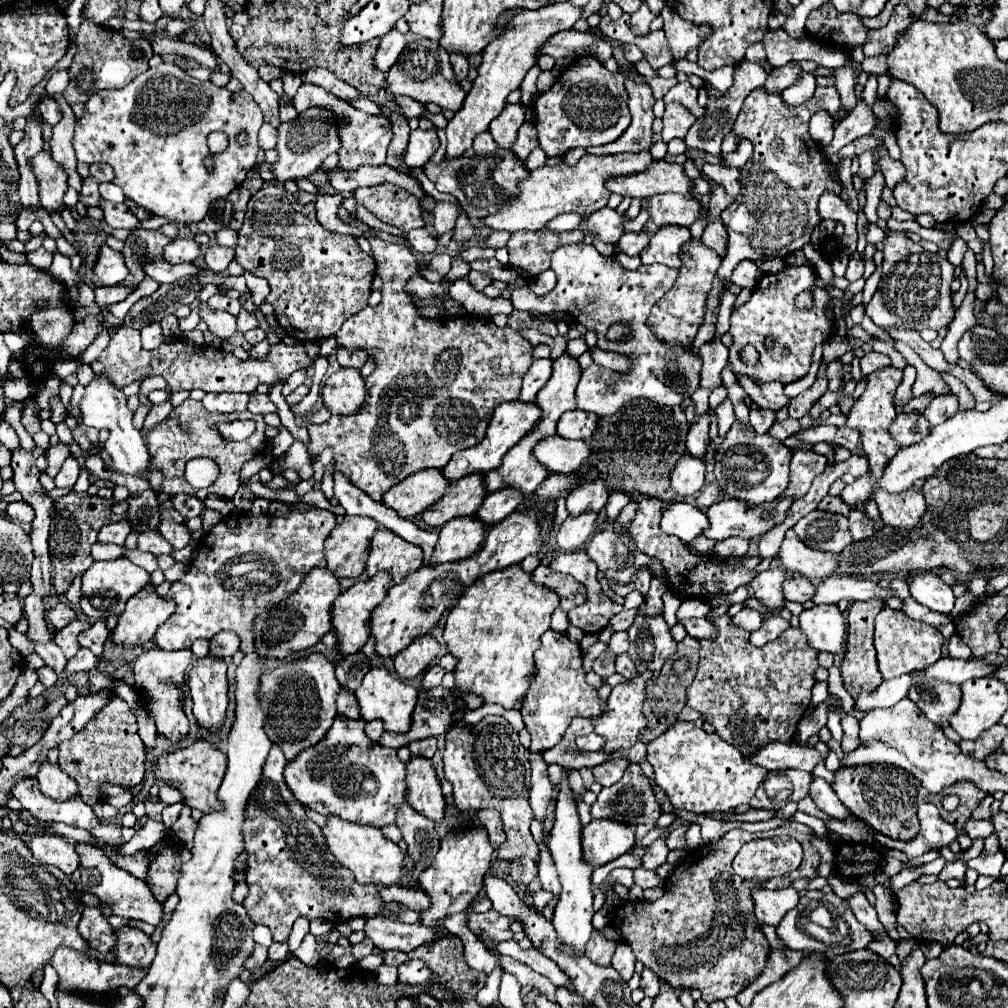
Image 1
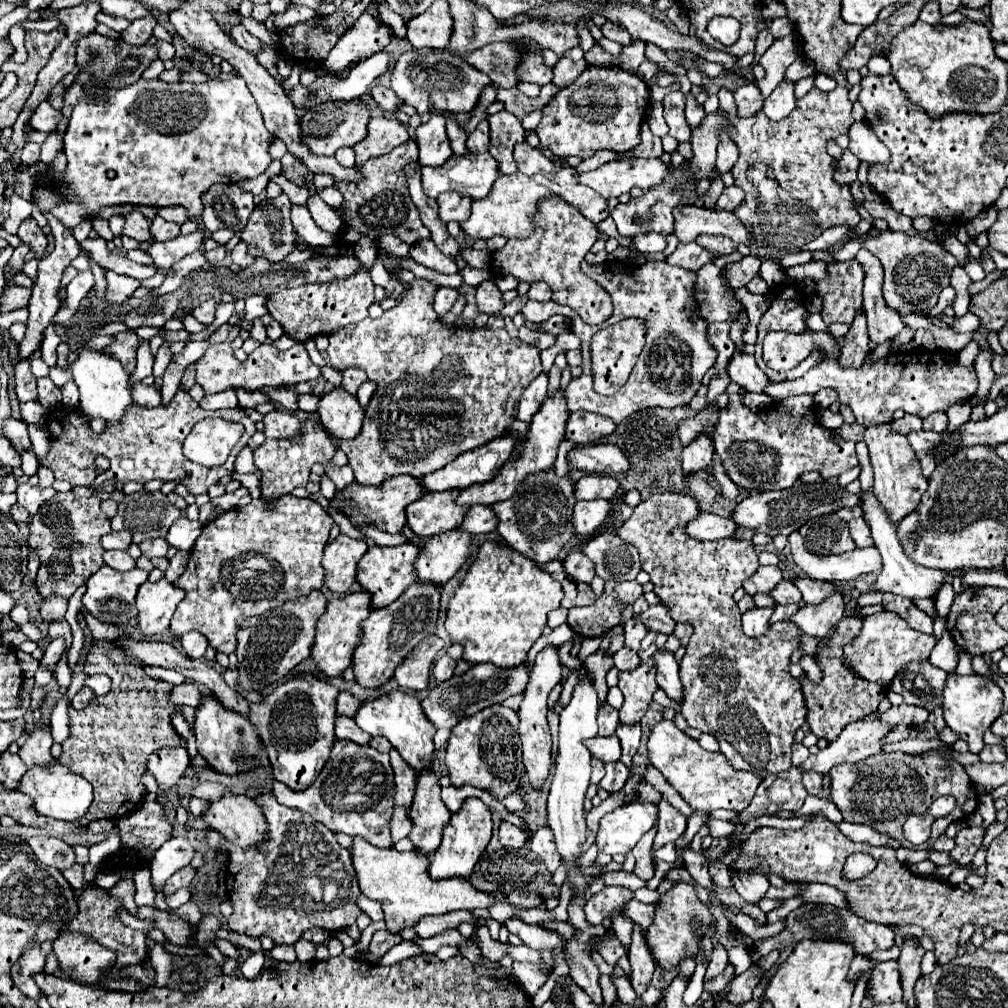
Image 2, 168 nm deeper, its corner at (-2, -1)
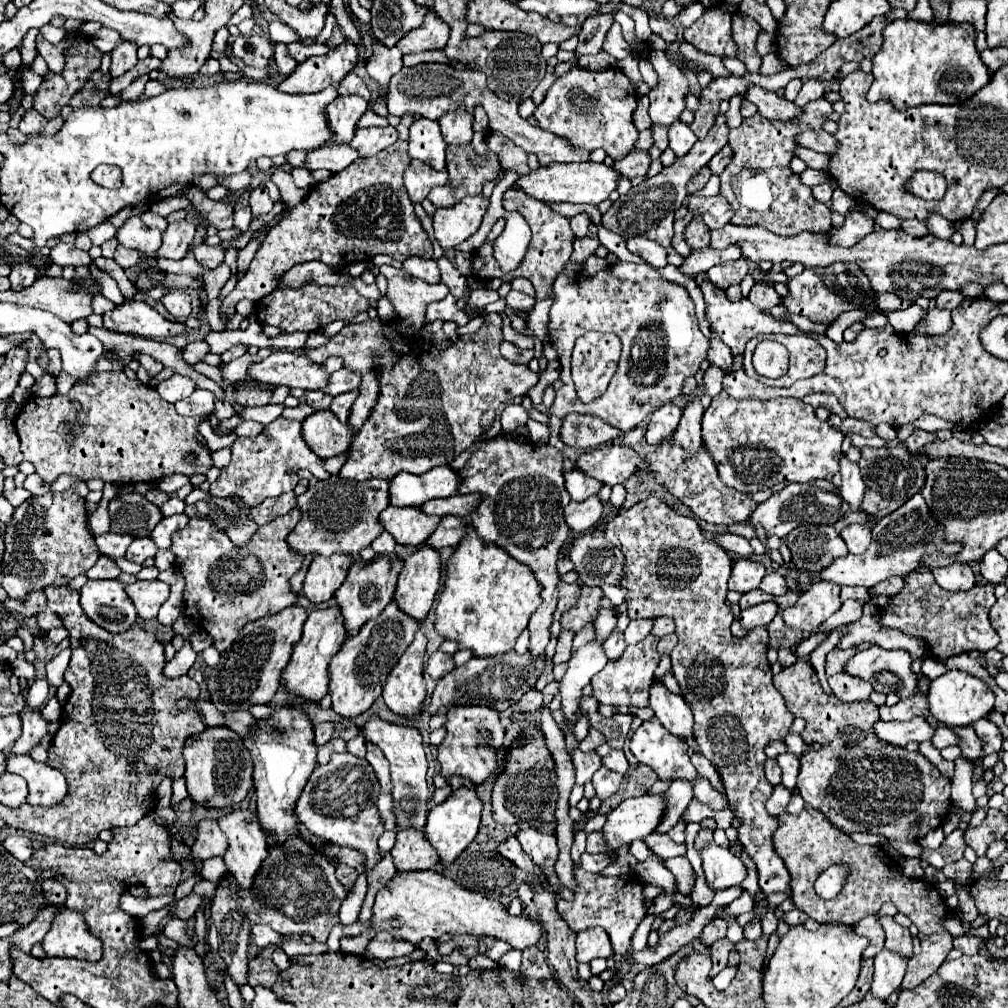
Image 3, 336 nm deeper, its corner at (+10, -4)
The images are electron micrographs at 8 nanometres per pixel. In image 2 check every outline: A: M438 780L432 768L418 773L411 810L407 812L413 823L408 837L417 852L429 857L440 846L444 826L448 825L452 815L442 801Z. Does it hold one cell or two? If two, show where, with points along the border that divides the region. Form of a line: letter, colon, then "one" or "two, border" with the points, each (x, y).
A: one

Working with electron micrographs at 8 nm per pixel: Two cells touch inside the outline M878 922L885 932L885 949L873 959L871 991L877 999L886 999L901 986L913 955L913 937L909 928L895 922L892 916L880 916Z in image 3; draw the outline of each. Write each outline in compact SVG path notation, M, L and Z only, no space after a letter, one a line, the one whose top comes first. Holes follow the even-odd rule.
M880 916L878 922L885 932L885 949L904 956L913 955L913 937L908 927L895 922L892 916Z
M883 949L873 959L873 979L871 991L877 999L886 999L901 986L912 956L904 956L888 949Z

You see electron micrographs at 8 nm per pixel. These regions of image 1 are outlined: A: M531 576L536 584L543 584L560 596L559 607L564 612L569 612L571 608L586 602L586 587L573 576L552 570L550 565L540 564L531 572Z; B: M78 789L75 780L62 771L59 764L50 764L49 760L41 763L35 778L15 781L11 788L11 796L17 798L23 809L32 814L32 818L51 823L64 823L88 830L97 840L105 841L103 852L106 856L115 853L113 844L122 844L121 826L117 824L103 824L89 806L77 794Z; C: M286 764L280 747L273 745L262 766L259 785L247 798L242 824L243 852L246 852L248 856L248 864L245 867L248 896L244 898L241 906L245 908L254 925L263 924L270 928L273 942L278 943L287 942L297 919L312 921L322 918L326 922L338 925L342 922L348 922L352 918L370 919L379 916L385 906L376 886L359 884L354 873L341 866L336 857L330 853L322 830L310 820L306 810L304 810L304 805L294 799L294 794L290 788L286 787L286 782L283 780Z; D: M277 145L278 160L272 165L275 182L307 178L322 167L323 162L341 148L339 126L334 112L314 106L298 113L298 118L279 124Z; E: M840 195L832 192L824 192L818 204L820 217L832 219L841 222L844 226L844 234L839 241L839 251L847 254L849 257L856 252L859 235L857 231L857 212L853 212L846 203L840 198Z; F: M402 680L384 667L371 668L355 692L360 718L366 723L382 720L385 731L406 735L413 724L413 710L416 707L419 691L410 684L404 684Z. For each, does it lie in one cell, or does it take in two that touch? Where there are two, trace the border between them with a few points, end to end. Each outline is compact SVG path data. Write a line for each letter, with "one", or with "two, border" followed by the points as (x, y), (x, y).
A: one
B: two, border (35, 778), (38, 788), (54, 799), (65, 800), (76, 793)
C: one
D: one
E: one
F: one

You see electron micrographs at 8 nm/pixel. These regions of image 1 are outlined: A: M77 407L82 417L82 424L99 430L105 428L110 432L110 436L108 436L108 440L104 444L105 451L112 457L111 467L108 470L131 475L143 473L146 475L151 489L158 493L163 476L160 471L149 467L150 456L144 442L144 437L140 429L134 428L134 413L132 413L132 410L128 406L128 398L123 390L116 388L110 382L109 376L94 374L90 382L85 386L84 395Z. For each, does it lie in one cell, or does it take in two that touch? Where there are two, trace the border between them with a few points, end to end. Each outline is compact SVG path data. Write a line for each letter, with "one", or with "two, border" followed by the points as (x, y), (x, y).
A: one

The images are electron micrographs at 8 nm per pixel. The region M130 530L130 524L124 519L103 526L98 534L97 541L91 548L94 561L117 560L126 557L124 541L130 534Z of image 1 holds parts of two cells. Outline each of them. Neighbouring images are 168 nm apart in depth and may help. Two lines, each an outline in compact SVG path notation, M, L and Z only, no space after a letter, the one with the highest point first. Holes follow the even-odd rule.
M120 520L119 522L112 522L112 524L103 526L101 528L97 542L117 544L118 546L125 547L124 541L128 534L130 534L130 524L127 520Z
M95 542L91 548L94 561L117 560L118 558L126 557L124 547L117 544Z

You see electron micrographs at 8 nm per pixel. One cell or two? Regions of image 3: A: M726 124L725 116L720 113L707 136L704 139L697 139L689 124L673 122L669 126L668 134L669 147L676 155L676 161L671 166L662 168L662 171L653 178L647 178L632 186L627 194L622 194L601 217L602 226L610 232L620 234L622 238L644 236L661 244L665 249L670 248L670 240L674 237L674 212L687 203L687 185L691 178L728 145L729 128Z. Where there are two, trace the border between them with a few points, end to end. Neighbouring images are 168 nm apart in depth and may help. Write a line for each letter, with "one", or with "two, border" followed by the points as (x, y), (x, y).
A: two, border (697, 139), (691, 148), (677, 159)

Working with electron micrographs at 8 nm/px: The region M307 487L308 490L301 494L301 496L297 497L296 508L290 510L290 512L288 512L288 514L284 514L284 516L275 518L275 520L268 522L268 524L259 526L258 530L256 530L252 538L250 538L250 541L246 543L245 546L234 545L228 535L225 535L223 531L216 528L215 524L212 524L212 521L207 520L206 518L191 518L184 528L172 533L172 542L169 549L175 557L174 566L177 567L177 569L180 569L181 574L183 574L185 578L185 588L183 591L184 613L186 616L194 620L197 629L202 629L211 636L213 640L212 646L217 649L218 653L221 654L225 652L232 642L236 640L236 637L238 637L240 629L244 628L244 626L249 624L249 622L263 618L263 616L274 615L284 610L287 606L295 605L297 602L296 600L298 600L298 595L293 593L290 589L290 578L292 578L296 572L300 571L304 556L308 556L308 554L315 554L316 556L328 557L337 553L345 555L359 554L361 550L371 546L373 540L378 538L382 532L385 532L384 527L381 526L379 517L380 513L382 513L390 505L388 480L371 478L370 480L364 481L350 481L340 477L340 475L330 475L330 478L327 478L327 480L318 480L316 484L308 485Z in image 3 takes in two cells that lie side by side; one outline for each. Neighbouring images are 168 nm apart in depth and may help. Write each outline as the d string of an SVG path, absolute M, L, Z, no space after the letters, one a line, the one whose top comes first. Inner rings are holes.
M330 475L327 480L318 480L307 487L308 490L297 497L302 518L287 536L287 544L293 552L302 557L308 554L325 557L337 553L359 554L385 532L379 517L390 505L388 480L350 481L340 475Z
M296 507L288 514L259 526L245 546L234 545L228 535L206 518L191 518L184 528L172 533L169 549L175 557L174 566L180 569L185 578L184 613L194 620L197 629L202 629L211 636L212 646L218 653L225 652L238 637L240 629L249 622L274 615L297 602L298 595L290 589L290 578L300 571L304 557L292 551L287 544L287 536L301 518L302 512Z

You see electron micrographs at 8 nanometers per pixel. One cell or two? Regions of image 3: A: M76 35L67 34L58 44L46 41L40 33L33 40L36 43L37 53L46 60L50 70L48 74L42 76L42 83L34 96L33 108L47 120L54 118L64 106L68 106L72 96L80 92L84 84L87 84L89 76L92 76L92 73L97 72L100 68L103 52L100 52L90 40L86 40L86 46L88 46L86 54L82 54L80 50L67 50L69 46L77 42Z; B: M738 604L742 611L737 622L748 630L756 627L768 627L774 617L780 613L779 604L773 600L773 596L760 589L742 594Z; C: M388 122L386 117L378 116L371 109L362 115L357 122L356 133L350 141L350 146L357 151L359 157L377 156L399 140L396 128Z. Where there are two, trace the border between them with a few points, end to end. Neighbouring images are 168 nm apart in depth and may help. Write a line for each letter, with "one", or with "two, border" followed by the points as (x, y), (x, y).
A: two, border (66, 48), (64, 50), (65, 63), (62, 69), (58, 73), (50, 71)
B: two, border (772, 600), (762, 601), (745, 607), (742, 610)
C: two, border (388, 125), (372, 126), (357, 127)

